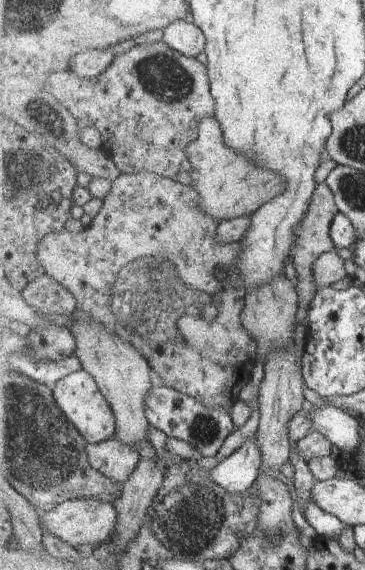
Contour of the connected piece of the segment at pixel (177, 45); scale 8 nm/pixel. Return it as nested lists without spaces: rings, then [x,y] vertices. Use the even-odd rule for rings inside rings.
[[[178,21],[166,27],[163,40],[168,43],[168,50],[184,53],[190,58],[206,51],[205,32],[194,21]]]

